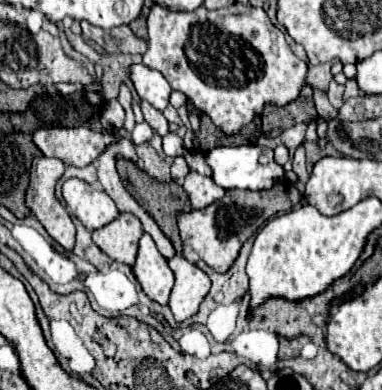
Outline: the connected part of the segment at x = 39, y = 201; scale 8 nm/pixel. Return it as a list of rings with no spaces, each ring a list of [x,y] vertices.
[[[37,157],[33,161],[31,185],[27,191],[27,207],[63,249],[73,251],[75,225],[67,209],[55,197],[55,185],[63,173],[65,163],[61,159]]]

